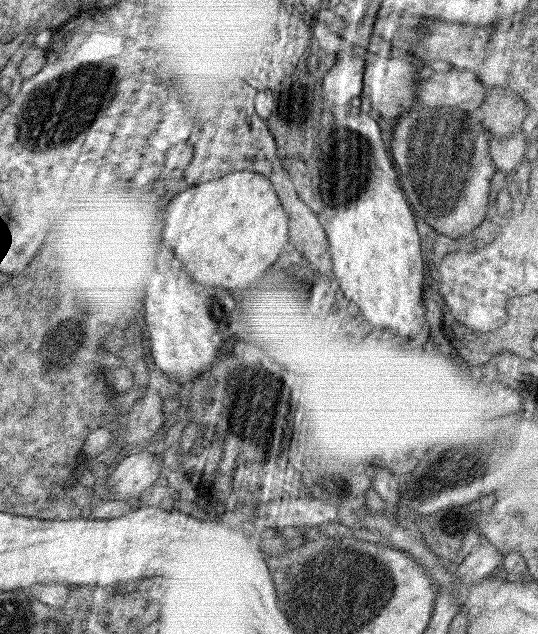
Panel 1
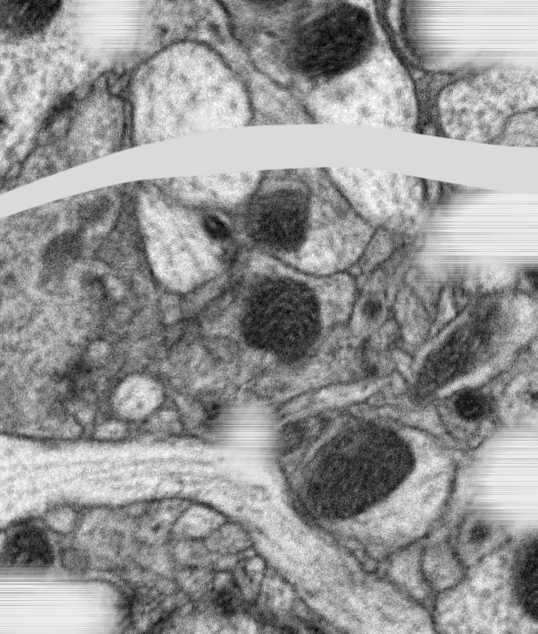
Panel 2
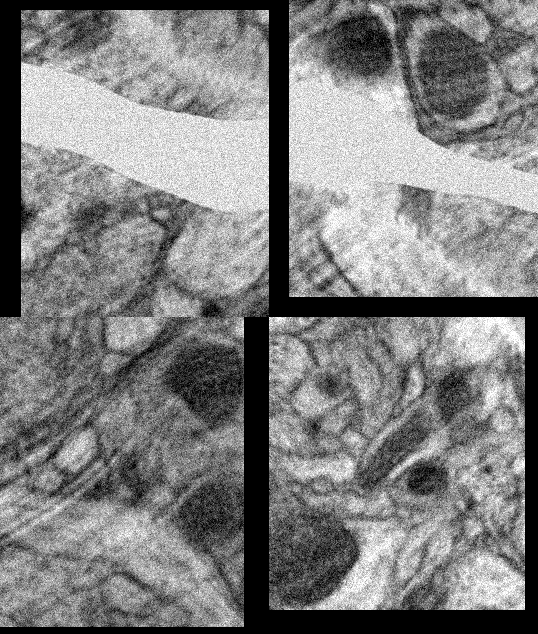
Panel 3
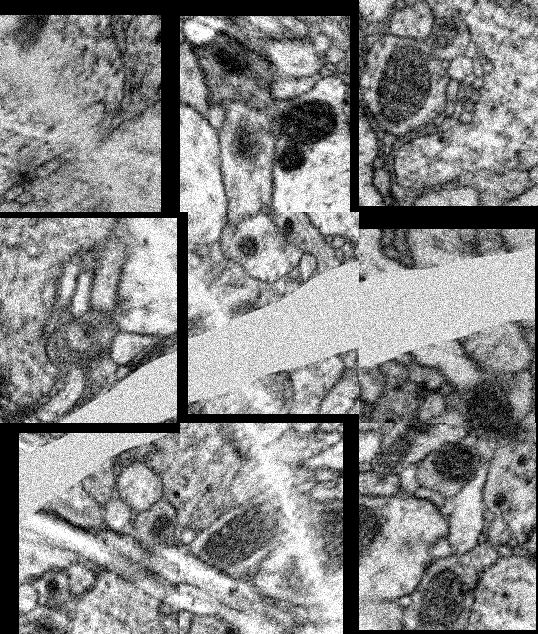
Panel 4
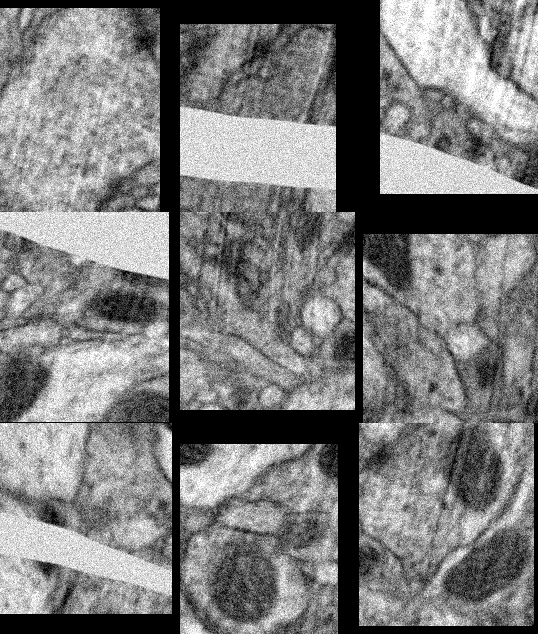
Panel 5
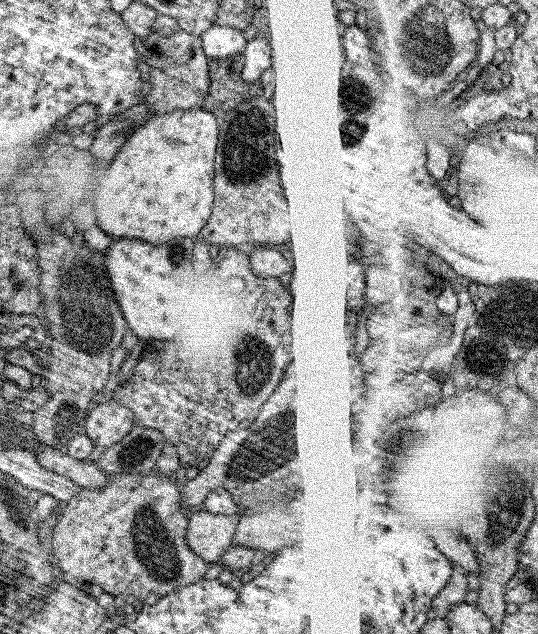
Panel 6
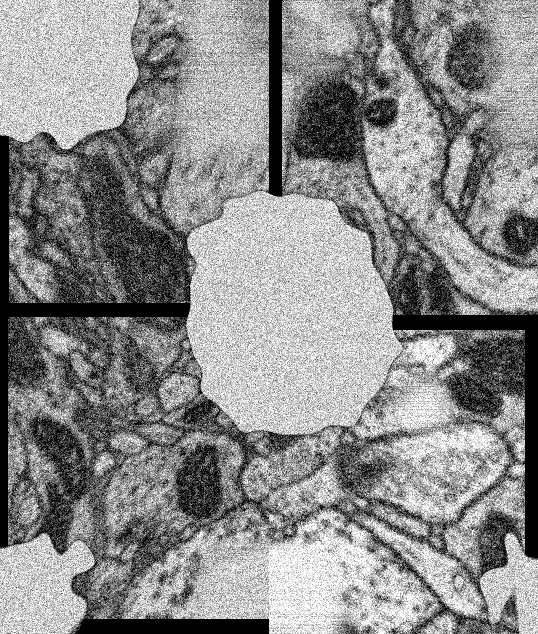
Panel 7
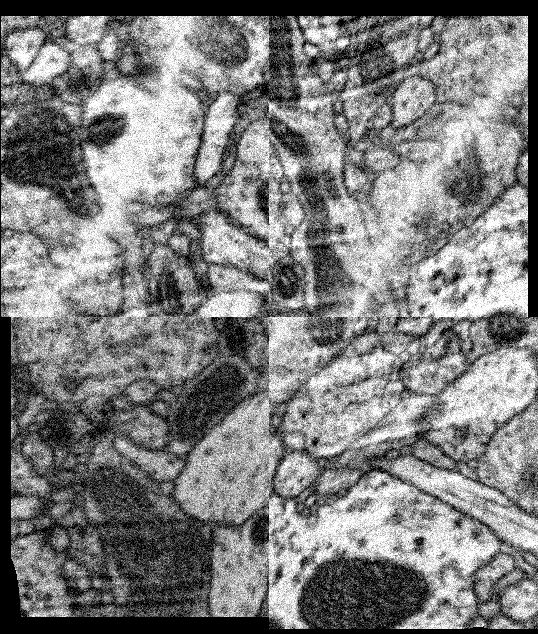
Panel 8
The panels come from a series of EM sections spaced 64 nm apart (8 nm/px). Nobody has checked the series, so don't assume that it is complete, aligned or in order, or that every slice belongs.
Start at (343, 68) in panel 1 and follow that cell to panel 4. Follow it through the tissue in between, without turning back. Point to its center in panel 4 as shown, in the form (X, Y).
(298, 60)

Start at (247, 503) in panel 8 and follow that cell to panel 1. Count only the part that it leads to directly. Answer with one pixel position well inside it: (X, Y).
(230, 226)

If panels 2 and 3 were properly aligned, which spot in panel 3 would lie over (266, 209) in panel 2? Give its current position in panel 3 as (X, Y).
(259, 296)

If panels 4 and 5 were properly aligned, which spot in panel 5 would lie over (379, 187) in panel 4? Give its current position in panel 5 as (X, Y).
(477, 24)

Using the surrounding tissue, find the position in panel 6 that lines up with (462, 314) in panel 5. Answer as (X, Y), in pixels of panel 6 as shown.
(216, 12)

